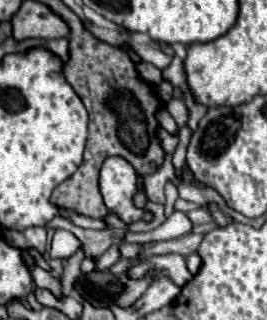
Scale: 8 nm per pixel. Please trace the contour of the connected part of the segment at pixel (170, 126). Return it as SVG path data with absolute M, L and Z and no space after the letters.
M161 107L161 109L155 113L155 117L159 117L159 125L161 125L163 129L167 129L169 133L177 133L177 123L175 123L173 117L169 115L167 107Z

